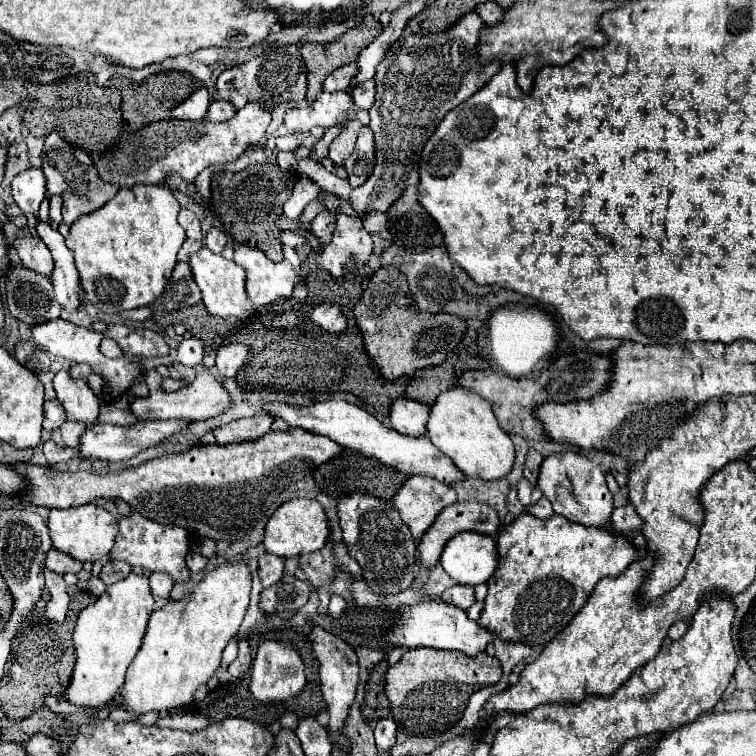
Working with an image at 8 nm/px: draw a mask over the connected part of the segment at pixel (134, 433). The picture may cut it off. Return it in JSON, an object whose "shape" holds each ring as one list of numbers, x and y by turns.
{"shape":[[135,423,129,427,119,427,119,425,95,425,95,429,89,429,81,435,79,439,79,455,81,459,93,461,123,461,123,459,131,459,135,457,139,451,147,449,149,445,155,445,167,437,171,437,173,433,177,433,179,429,183,429,187,423]]}

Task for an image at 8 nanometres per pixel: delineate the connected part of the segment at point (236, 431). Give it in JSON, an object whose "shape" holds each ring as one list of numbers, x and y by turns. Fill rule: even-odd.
{"shape":[[267,415,245,417,245,419,231,421,227,425,213,429,213,435,215,435,219,445,241,443,241,441,257,441,271,431,271,423,273,423,273,419,267,417]]}

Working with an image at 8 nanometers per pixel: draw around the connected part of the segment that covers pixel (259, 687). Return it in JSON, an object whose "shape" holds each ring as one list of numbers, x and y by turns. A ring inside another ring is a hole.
{"shape":[[265,641,257,649,249,689,257,701,287,701,289,697,297,695,303,689,303,683,305,683,303,675,305,675,303,661,291,645,277,643,277,641]]}

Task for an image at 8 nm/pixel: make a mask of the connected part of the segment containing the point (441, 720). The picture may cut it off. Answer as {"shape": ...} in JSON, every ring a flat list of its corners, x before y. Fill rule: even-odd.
{"shape":[[428,647,408,649,405,655,387,671,385,693,391,701,391,713,399,731,407,735,435,737,451,729,463,715,469,697,501,679,501,663,489,653,475,657,457,651]]}

